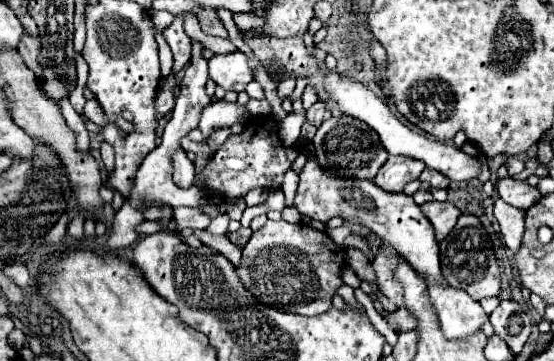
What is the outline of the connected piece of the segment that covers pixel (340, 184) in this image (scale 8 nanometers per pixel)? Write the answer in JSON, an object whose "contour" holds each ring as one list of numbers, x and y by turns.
{"contour":[[309,159,299,173,299,189,295,195,295,207,301,215,327,223,331,217,341,217,349,223,359,223,379,235,387,245,399,251,405,261,421,275,427,283,441,279,439,265,439,245,433,235,431,223,425,219,423,211,417,207,413,197,405,193,387,193,379,189,373,181,339,179,327,175,315,159]]}

